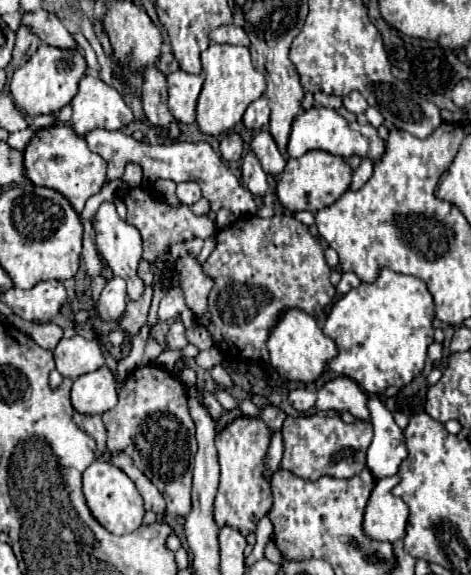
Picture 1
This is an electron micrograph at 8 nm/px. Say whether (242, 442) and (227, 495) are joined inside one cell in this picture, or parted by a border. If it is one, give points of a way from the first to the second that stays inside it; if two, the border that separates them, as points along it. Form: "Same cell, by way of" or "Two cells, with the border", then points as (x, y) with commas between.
Same cell, by way of (234, 470)

